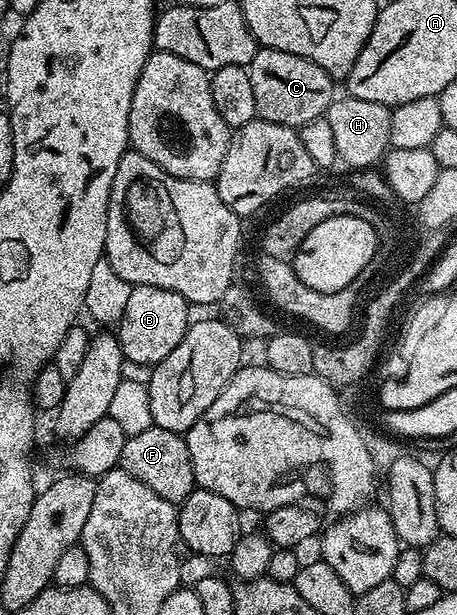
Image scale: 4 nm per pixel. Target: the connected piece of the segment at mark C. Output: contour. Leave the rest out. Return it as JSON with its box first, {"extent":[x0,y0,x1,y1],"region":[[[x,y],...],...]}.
{"extent":[247,47,334,129],"region":[[[260,47],[247,68],[256,114],[261,119],[299,129],[321,118],[332,104],[334,80],[321,67],[314,65],[312,59],[298,57],[282,49]]]}

